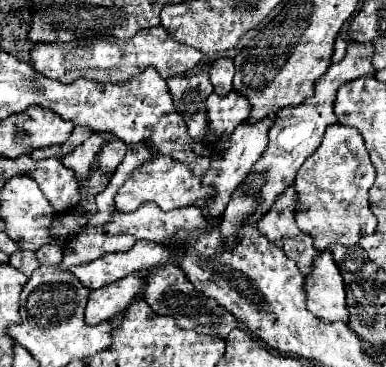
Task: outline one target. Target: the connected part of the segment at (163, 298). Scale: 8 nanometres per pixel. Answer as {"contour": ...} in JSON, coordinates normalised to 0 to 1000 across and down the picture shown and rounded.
{"contour":[[[438,714],[438,725],[417,725],[417,736],[402,736],[396,747],[381,747],[381,774],[376,774],[370,807],[396,845],[407,845],[417,856],[443,856],[469,894],[583,921],[604,894],[619,888],[619,877],[614,877],[614,866],[604,866],[604,856],[593,856],[578,834],[567,834],[562,823],[531,812],[516,790],[505,790],[500,774],[484,763],[484,752],[469,741],[469,730],[448,714]]]}

